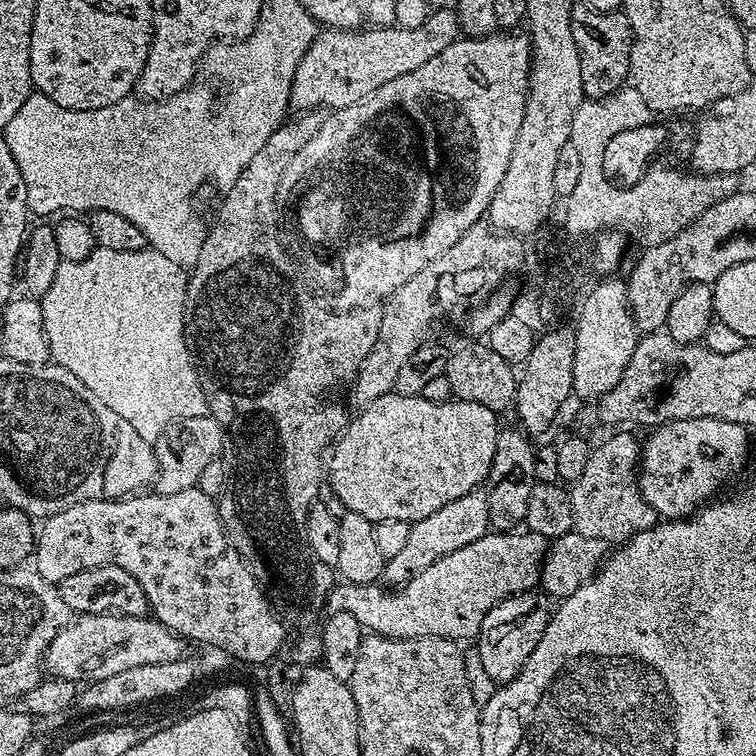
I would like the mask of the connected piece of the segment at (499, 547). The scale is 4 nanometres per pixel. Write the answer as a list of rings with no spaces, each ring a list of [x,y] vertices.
[[[489,530],[482,538],[470,542],[470,546],[462,546],[462,550],[447,552],[445,556],[426,566],[426,570],[412,573],[399,587],[385,586],[380,582],[337,583],[328,596],[327,611],[352,613],[369,633],[393,636],[396,640],[439,638],[464,642],[467,636],[479,637],[482,622],[495,604],[519,592],[531,592],[540,584],[544,560],[550,549],[549,537],[531,530],[516,531],[520,530]]]

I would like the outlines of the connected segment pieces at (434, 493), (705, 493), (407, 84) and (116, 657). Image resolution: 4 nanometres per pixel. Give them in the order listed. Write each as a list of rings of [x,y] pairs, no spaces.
[[[393,390],[363,407],[349,422],[340,441],[338,436],[336,449],[334,444],[330,452],[330,488],[343,497],[349,512],[358,512],[373,522],[386,518],[415,522],[434,514],[434,510],[442,510],[446,502],[454,502],[454,498],[462,498],[462,494],[477,491],[478,486],[487,481],[494,462],[498,416],[486,405],[455,398],[434,402],[423,394],[407,396],[405,392]]]
[[[686,418],[653,427],[642,444],[640,491],[661,513],[673,508],[683,518],[709,503],[748,460],[748,432],[743,424],[718,418]]]
[[[491,34],[489,36],[470,36],[467,38],[458,38],[450,46],[446,46],[446,50],[442,50],[438,54],[434,54],[434,58],[430,58],[428,62],[422,62],[422,66],[418,66],[416,70],[410,70],[408,74],[402,74],[392,81],[392,92],[400,92],[400,102],[408,104],[410,96],[418,98],[420,92],[420,104],[426,104],[428,108],[434,110],[434,114],[438,114],[446,144],[452,146],[452,152],[458,156],[458,162],[466,162],[468,170],[472,170],[474,174],[474,182],[476,184],[476,192],[480,194],[480,202],[476,204],[478,210],[487,213],[490,202],[494,198],[494,194],[498,190],[498,186],[502,182],[502,178],[506,174],[506,166],[510,166],[510,154],[514,154],[514,142],[518,138],[518,130],[522,126],[522,114],[526,114],[526,98],[528,97],[528,80],[532,77],[532,46],[527,35],[512,36],[516,34],[504,34],[508,36],[500,36],[501,34]]]
[[[108,610],[77,615],[60,629],[54,642],[50,642],[48,652],[44,655],[47,671],[51,675],[80,682],[87,672],[93,672],[93,677],[99,678],[130,670],[130,666],[175,660],[183,653],[180,651],[183,650],[185,641],[157,620],[155,615],[120,615],[124,614],[113,614]]]

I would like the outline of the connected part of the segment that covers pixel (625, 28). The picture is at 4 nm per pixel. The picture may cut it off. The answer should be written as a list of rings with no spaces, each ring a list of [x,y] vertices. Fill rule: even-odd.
[[[577,3],[572,9],[574,42],[580,51],[582,82],[585,97],[603,98],[625,86],[630,76],[632,27],[623,11],[600,12],[587,3]]]

